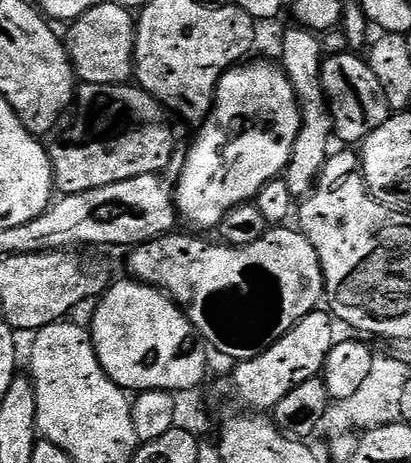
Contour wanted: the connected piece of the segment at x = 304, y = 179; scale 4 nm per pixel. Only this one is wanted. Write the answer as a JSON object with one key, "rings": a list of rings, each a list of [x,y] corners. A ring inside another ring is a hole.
{"rings":[[[291,26],[284,32],[284,41],[280,44],[279,63],[287,74],[300,107],[300,133],[294,142],[294,150],[290,154],[290,162],[282,173],[282,179],[290,186],[293,198],[303,198],[315,189],[320,171],[328,161],[330,149],[333,147],[334,129],[332,112],[328,109],[328,97],[324,95],[324,83],[320,71],[326,59],[326,52],[320,49],[321,37],[307,28]]]}

